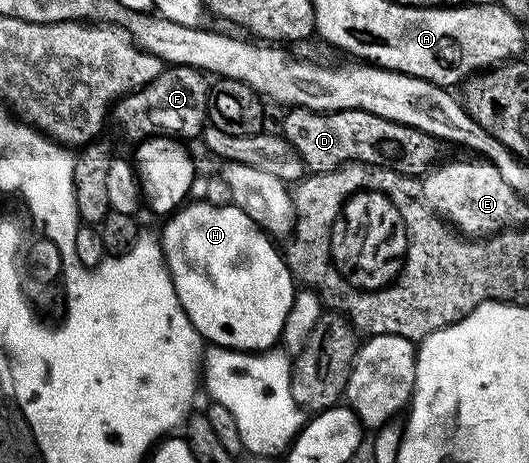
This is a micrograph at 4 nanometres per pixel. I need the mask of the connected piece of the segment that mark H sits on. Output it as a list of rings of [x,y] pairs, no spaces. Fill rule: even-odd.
[[[233,202],[222,204],[199,203],[187,203],[185,206],[179,207],[175,211],[179,212],[163,226],[162,236],[160,235],[162,254],[166,257],[166,268],[170,271],[170,277],[174,283],[176,294],[180,298],[180,306],[184,310],[184,314],[188,314],[192,326],[202,336],[203,341],[209,342],[211,345],[220,348],[234,348],[237,352],[265,352],[273,349],[281,341],[282,327],[288,318],[288,310],[296,295],[295,276],[290,272],[290,267],[286,265],[283,253],[279,249],[278,252],[274,249],[274,244],[270,241],[273,239],[259,228],[256,221],[248,218],[248,214],[244,214],[244,210],[240,210]]]

